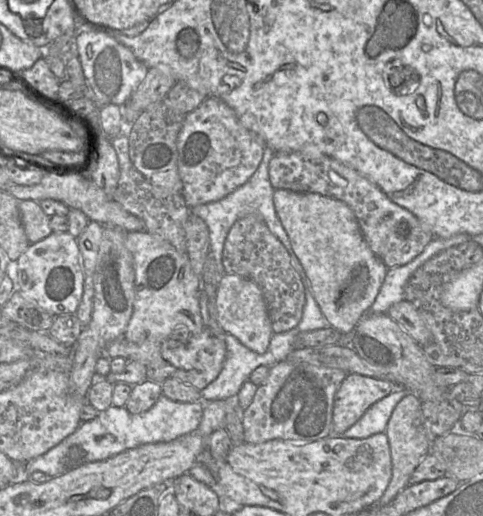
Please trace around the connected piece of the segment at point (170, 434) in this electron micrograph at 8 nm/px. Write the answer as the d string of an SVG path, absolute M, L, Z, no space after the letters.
M163 394L153 407L140 414L131 414L125 406L111 405L106 410L100 411L94 419L81 422L75 432L63 439L58 445L25 463L28 479L35 471L43 472L50 478L65 473L69 450L73 446L77 446L83 451L82 459L78 462L79 465L102 461L144 444L169 442L189 434L198 428L202 416L203 407L200 401L195 403L175 402Z

